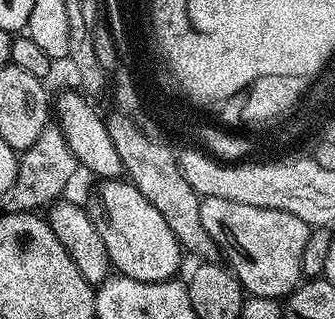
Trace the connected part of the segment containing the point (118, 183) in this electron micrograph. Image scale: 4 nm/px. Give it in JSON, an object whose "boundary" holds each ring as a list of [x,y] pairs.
{"boundary":[[[104,180],[100,185],[100,214],[96,227],[102,236],[102,242],[106,244],[106,250],[110,256],[113,267],[123,277],[142,280],[143,282],[166,282],[177,277],[180,270],[180,254],[182,247],[179,239],[174,236],[170,224],[162,220],[162,212],[138,192],[138,188],[128,180]]]}

